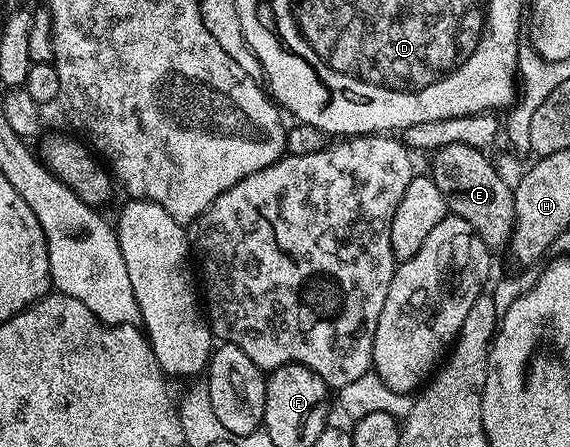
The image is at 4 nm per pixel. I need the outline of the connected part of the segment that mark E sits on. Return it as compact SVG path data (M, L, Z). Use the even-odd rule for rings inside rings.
M461 144L445 146L434 153L432 160L435 161L431 164L429 175L434 180L437 190L441 190L448 209L465 222L469 222L475 232L479 233L479 237L486 242L488 248L506 249L511 242L511 233L515 230L515 194L512 185L510 183L507 185L503 181L502 174L491 165L491 160L487 156L490 155L486 151Z

